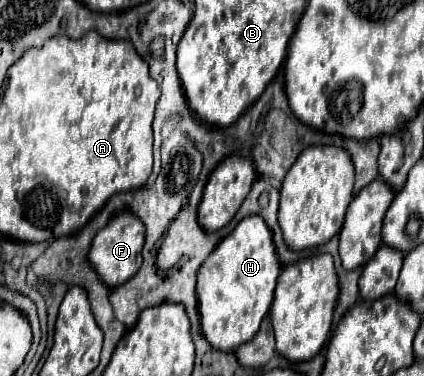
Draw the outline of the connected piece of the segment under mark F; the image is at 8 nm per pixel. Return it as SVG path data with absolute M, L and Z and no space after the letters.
M124 212L124 214L114 216L104 228L98 230L98 234L92 240L88 260L94 266L94 270L100 274L102 282L114 288L118 284L128 282L138 272L142 264L142 248L144 248L144 226L138 220L138 216Z

